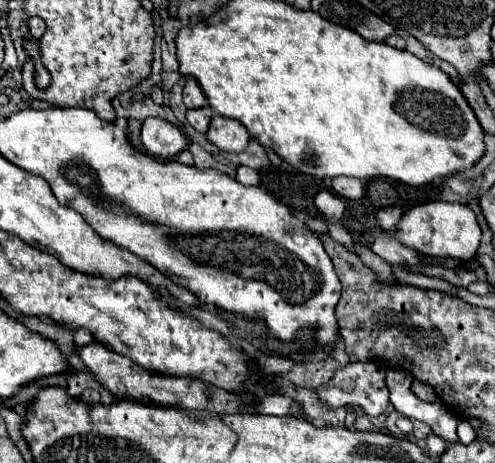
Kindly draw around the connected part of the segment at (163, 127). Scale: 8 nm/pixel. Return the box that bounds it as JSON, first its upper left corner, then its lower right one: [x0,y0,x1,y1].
[141,117,189,159]

